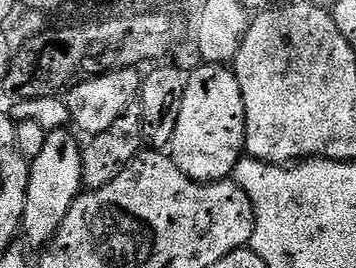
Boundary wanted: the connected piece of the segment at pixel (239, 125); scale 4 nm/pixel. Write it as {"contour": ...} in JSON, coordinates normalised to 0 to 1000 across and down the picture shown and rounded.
{"contour":[[[565,243],[531,269],[494,496],[472,575],[528,664],[556,683],[646,668],[691,545],[691,410],[669,295],[635,243]]]}

